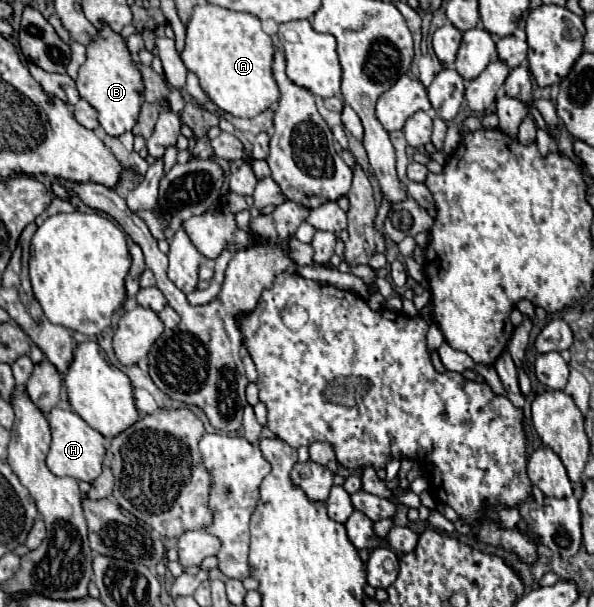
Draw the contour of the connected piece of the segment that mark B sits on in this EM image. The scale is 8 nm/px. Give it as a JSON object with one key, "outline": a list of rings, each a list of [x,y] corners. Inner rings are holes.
{"outline":[[[101,27],[95,39],[87,43],[87,61],[79,67],[77,89],[79,95],[97,109],[99,123],[111,137],[135,127],[139,119],[139,103],[143,103],[145,79],[127,49],[127,39],[121,33],[111,31],[111,27]]]}

